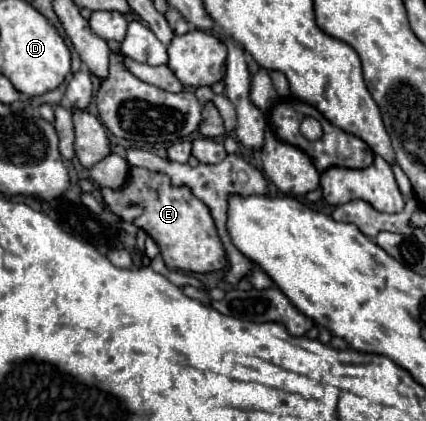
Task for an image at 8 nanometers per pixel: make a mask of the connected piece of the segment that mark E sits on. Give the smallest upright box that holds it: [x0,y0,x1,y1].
[102,169,226,273]

